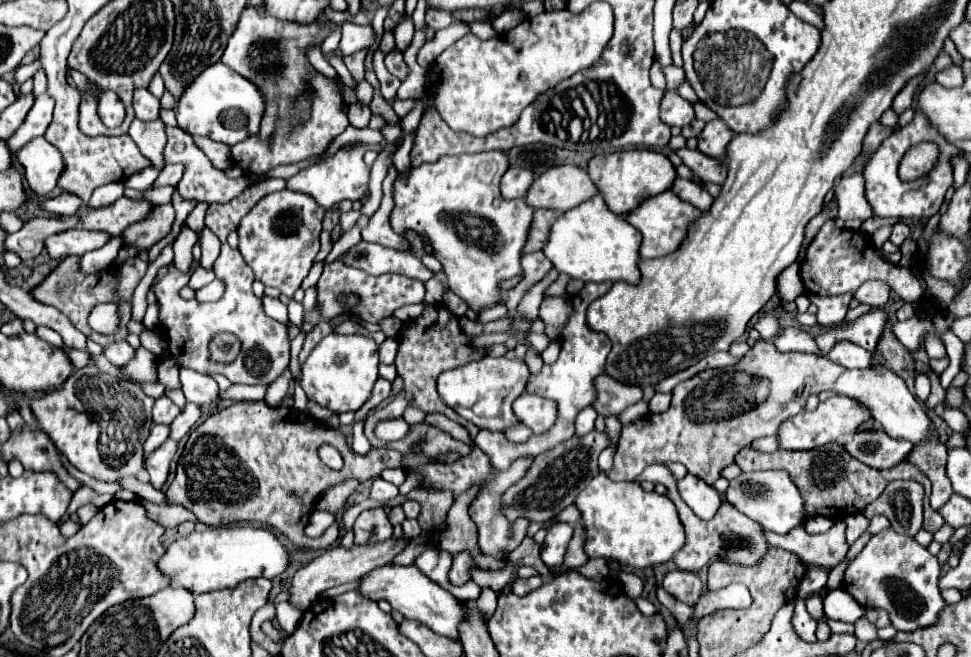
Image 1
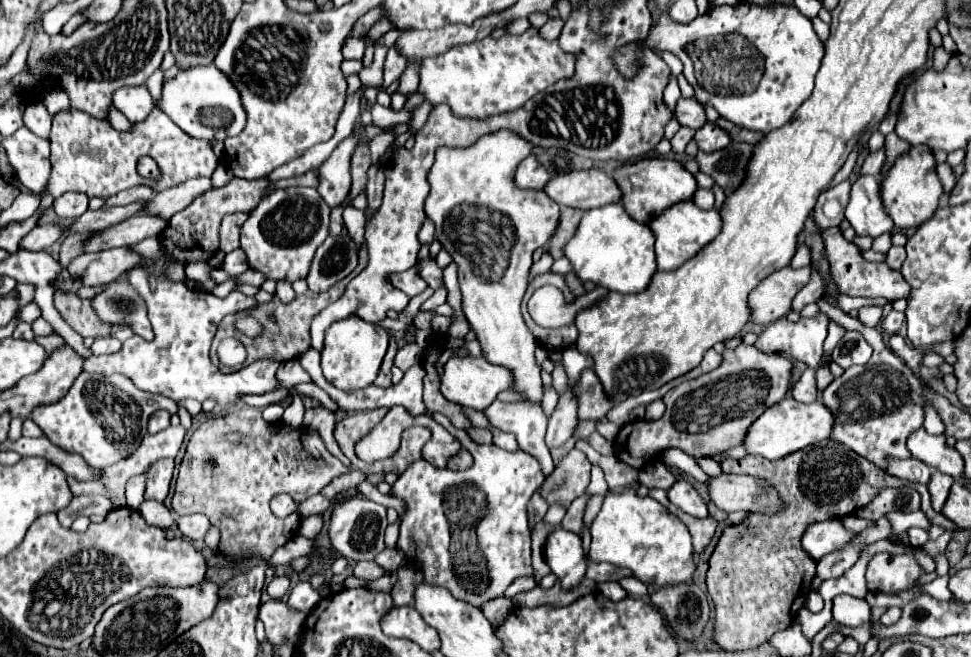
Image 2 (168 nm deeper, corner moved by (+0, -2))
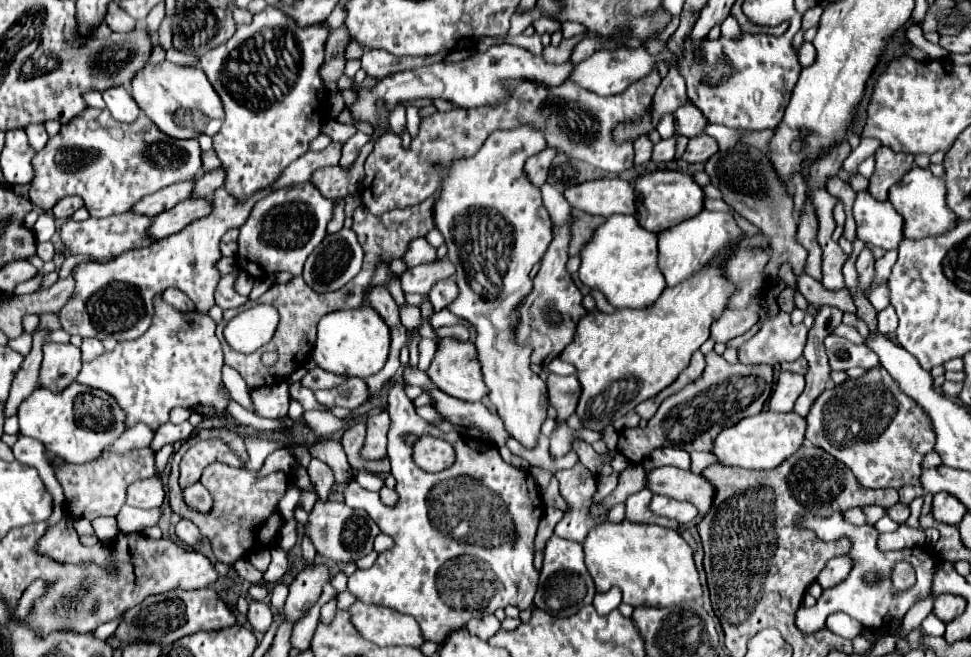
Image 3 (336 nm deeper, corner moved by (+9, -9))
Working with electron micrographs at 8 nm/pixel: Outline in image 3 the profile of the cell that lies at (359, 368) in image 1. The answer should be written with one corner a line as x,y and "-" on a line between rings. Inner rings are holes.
366,306
364,310
338,310
334,314
326,314
326,318
322,318
322,322
318,324
318,340
314,344
312,358
326,372
366,380
378,374
386,364
388,346
390,330
370,306

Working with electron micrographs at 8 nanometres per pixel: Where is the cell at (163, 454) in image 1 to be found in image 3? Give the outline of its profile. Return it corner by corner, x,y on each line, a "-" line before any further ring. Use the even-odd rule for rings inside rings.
152,476
128,486
126,504
134,508
160,508
164,502
164,484
160,476

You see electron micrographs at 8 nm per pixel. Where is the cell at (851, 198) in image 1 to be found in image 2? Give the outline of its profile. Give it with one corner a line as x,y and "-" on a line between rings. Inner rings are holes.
861,175
851,187
851,199
845,209
845,219
851,223
857,235
869,235
875,239
895,229
893,219
883,207
879,183
879,177

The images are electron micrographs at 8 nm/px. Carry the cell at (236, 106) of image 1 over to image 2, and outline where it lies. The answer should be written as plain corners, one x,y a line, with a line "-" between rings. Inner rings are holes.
213,63
181,69
173,79
165,79
157,107
187,135
197,139
225,139
239,135
245,127
245,109
241,105
239,91

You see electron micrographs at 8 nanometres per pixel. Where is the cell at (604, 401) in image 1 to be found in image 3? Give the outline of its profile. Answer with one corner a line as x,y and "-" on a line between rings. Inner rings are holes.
554,372
548,374
548,400
556,408
560,420
568,420
578,406
580,398
580,384
576,376
558,376

